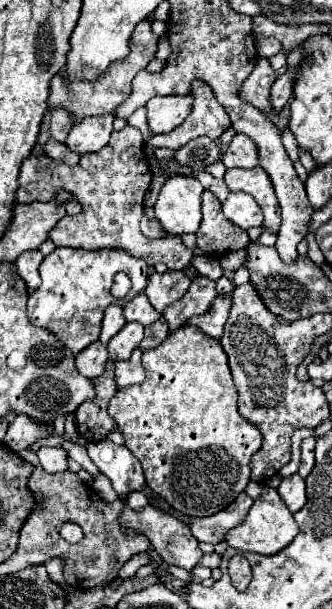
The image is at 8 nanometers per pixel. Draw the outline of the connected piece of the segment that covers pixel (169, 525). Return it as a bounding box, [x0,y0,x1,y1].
[119,504,203,570]

